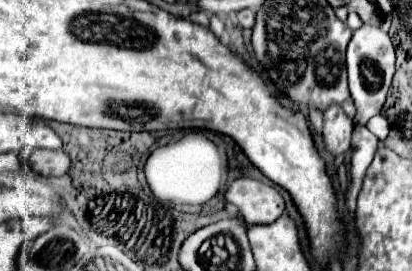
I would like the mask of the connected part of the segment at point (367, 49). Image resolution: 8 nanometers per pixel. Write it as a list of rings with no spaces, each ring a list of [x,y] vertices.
[[[363,25],[357,29],[349,41],[349,47],[346,50],[346,70],[349,73],[349,91],[357,107],[355,123],[365,125],[373,115],[381,113],[393,73],[395,73],[395,49],[385,31],[379,27]]]

